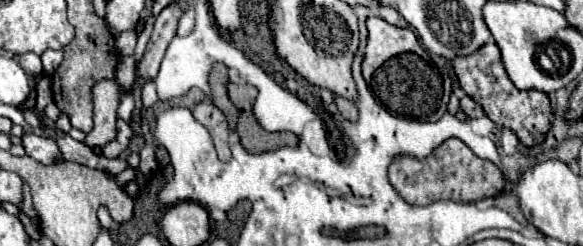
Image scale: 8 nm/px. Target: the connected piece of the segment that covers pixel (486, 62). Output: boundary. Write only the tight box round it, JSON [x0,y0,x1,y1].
[452,40,552,146]

